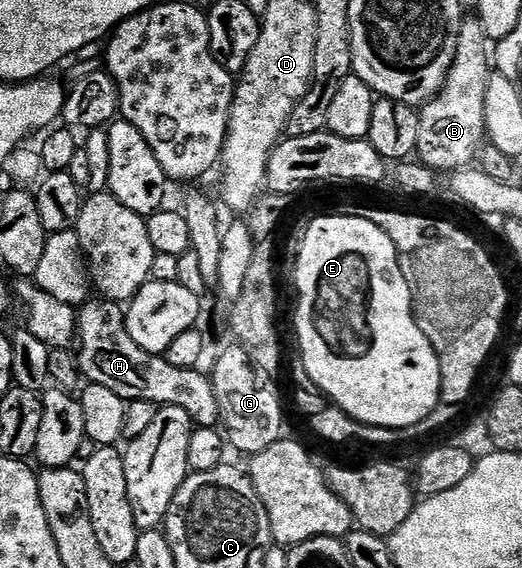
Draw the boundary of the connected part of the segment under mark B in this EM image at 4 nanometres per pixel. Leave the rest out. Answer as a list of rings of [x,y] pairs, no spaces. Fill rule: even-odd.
[[[466,18],[459,29],[455,57],[443,89],[431,102],[420,108],[419,141],[415,155],[434,172],[452,173],[470,166],[483,146],[486,138],[484,102],[491,74],[491,51],[485,46],[487,40],[480,19]]]

